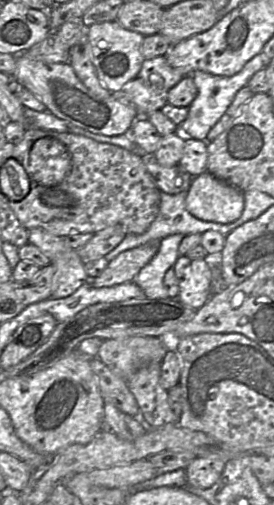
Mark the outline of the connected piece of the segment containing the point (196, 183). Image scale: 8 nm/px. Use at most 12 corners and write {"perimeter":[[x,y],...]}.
{"perimeter":[[205,171],[193,177],[186,209],[229,224],[244,193]]}

